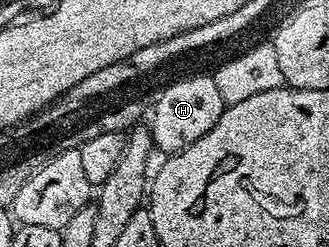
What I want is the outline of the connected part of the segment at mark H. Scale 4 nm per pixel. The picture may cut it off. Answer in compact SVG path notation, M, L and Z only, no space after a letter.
M213 76L186 77L183 81L172 82L171 85L159 95L158 102L156 102L155 105L153 103L152 112L148 117L148 128L154 140L155 150L157 150L159 154L162 152L162 155L173 155L184 151L192 143L196 143L201 137L208 135L208 131L212 131L212 127L216 127L223 108L224 102L220 95L220 87L216 87Z

